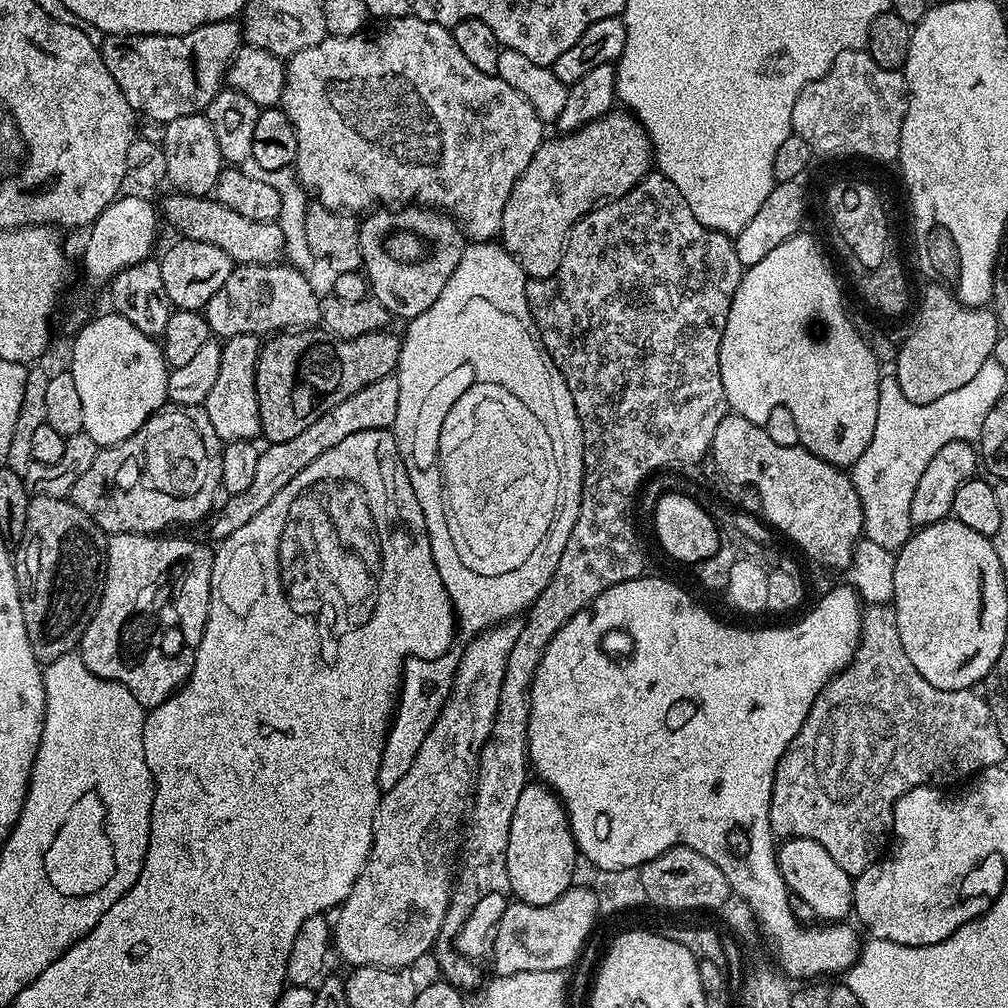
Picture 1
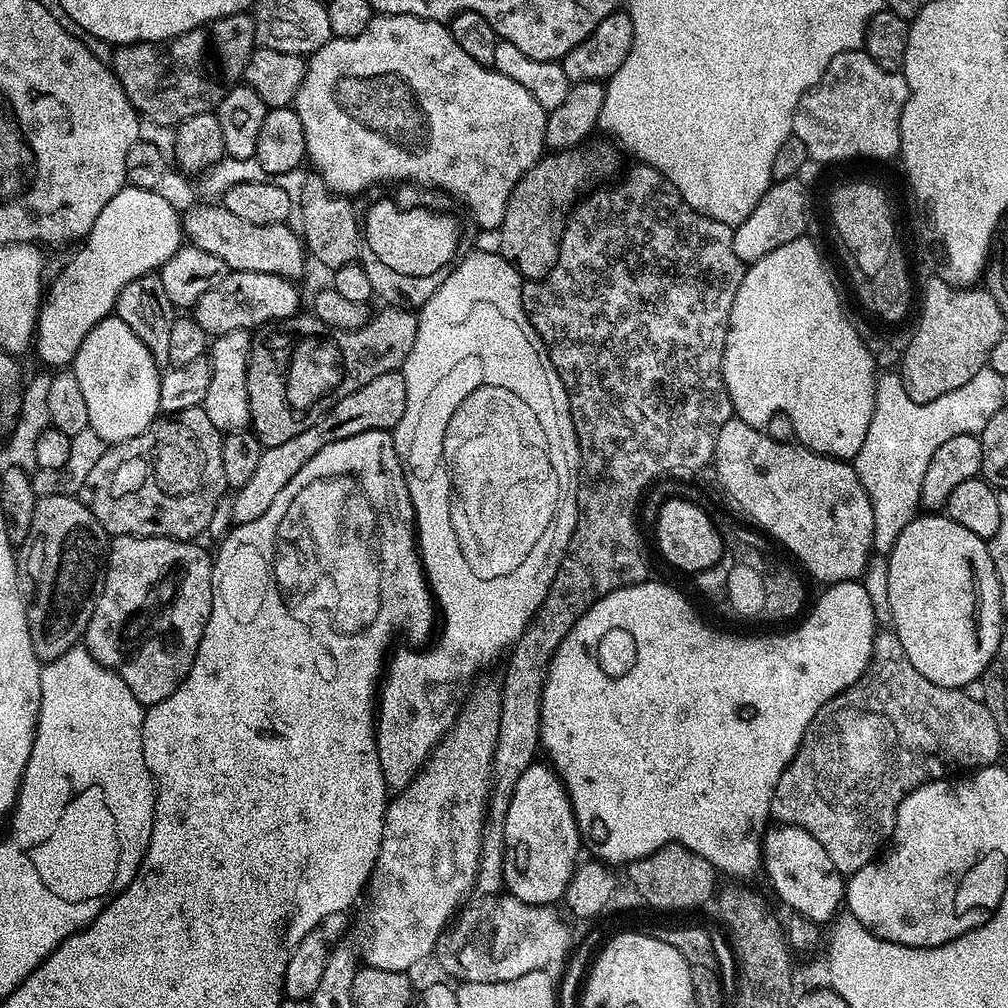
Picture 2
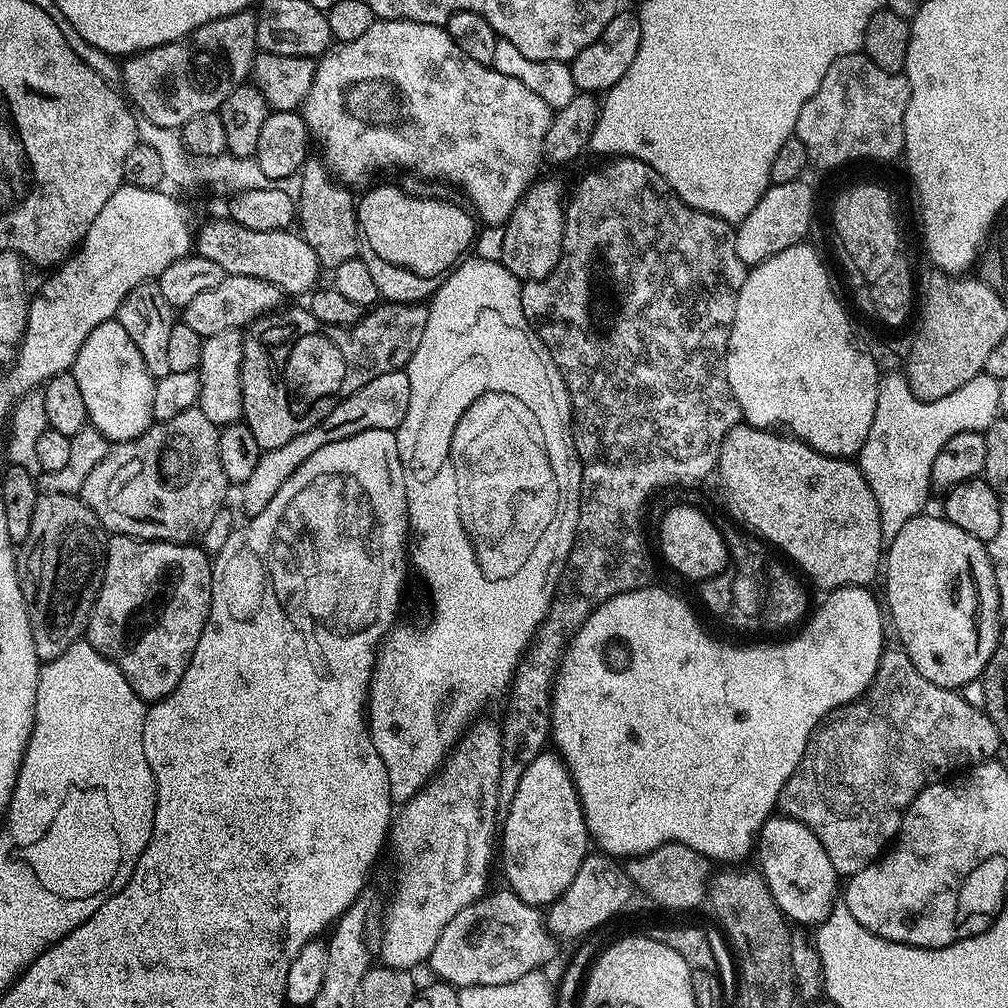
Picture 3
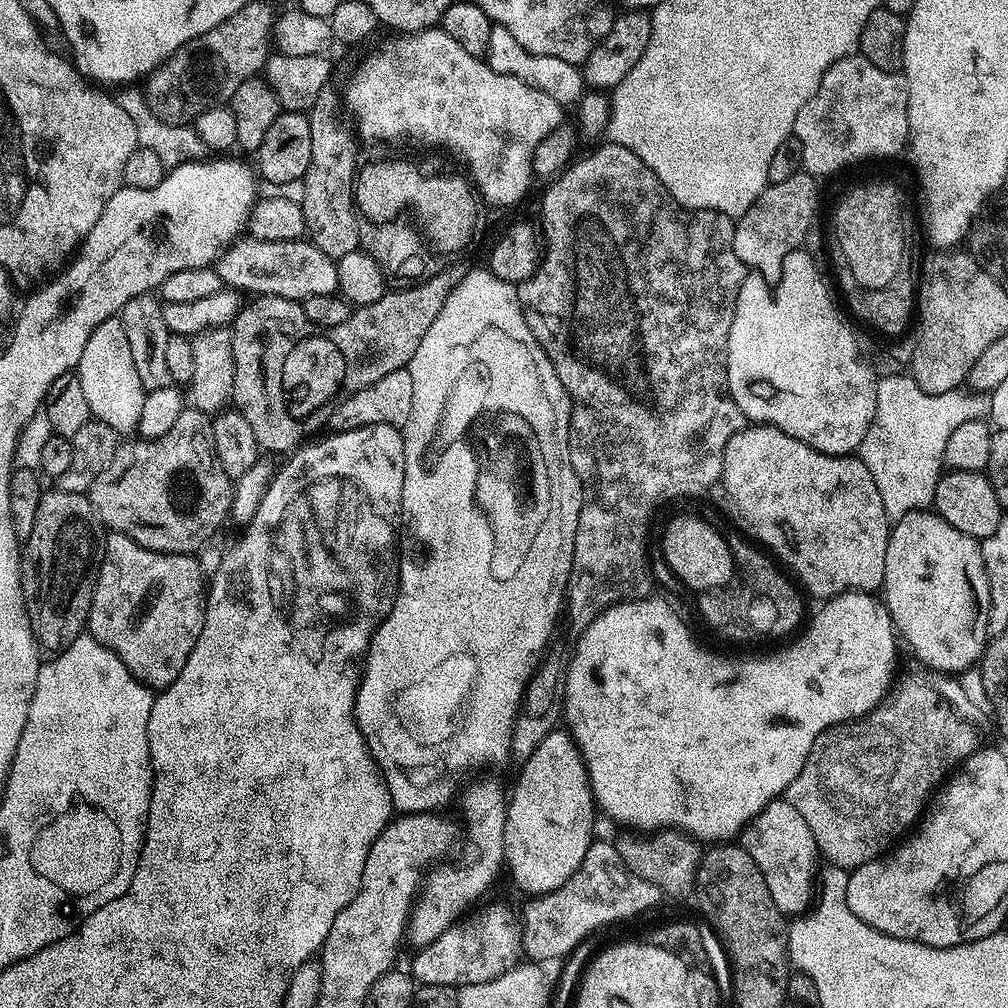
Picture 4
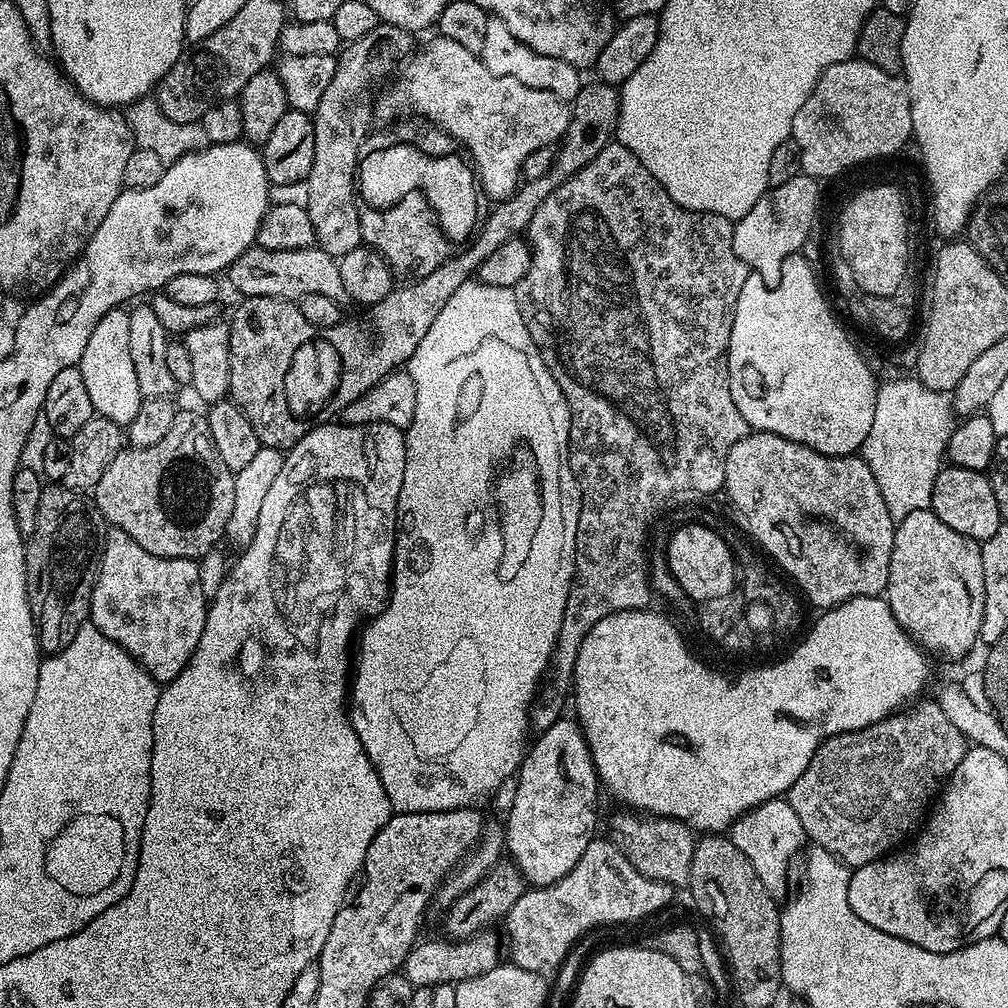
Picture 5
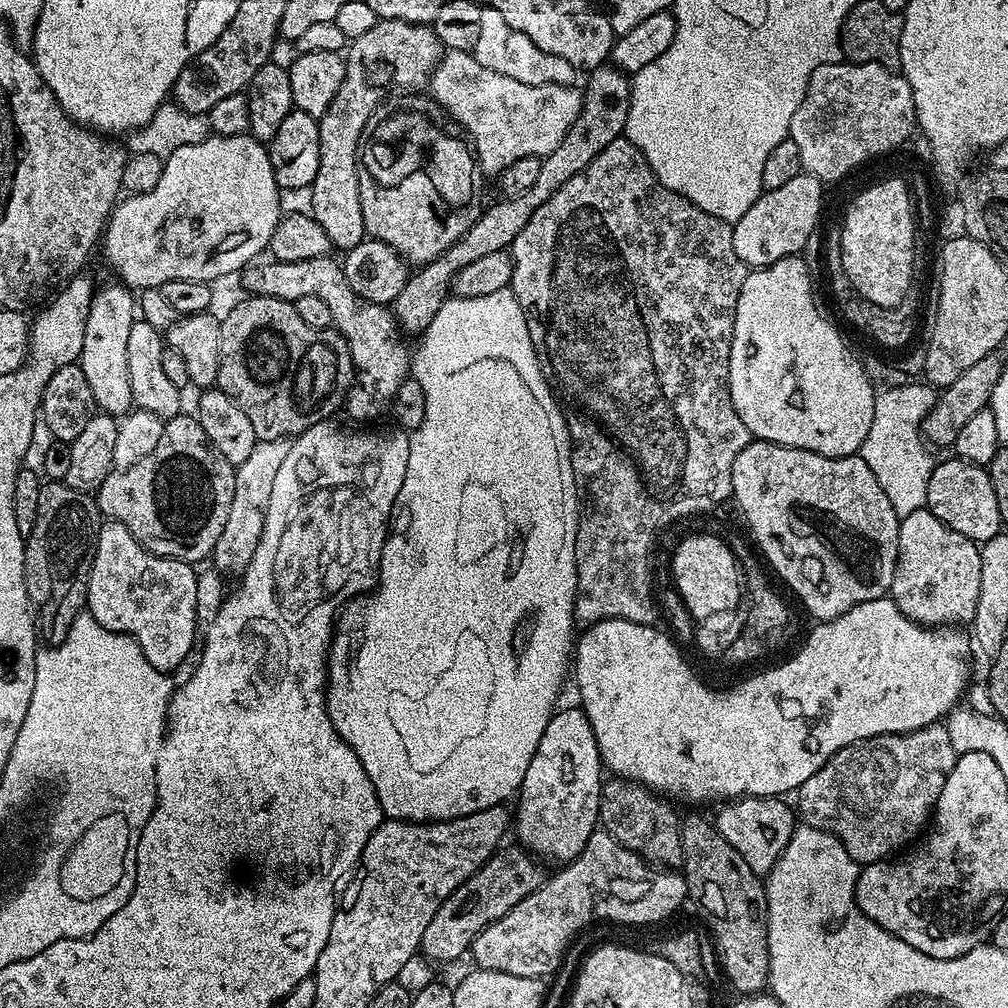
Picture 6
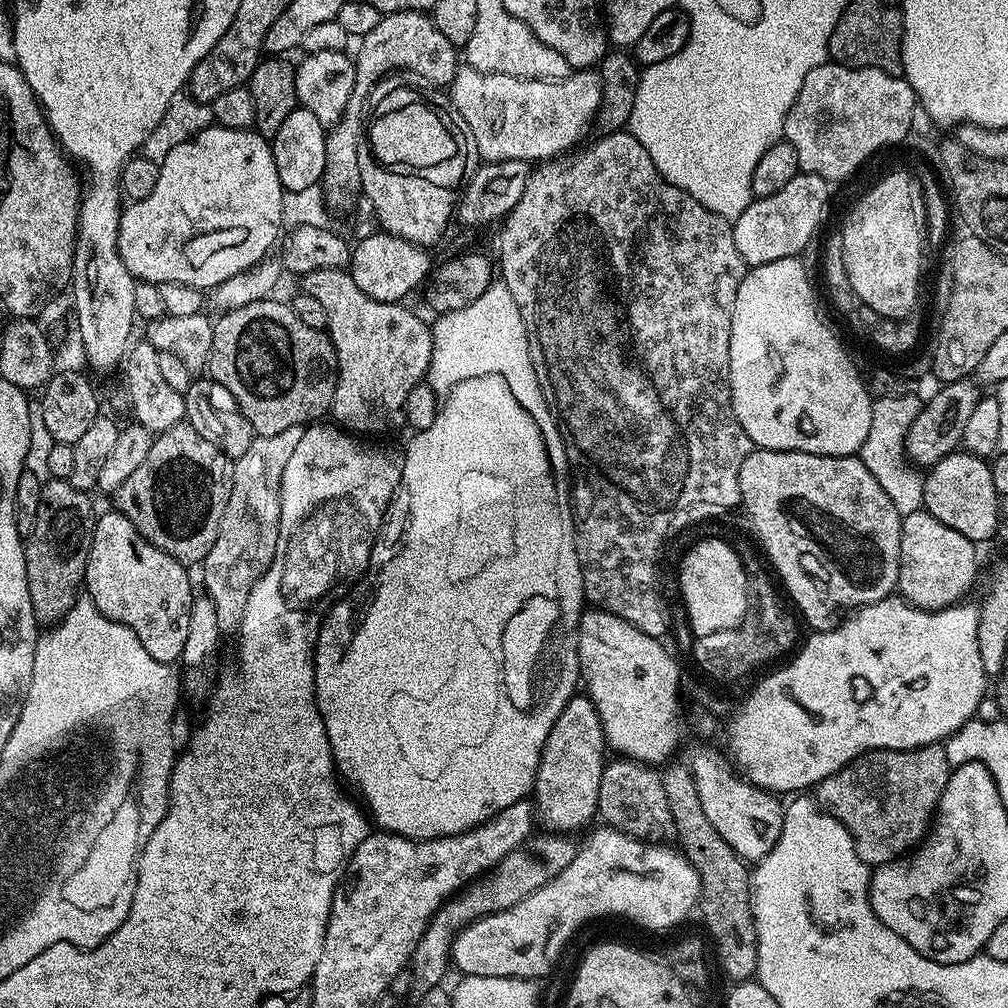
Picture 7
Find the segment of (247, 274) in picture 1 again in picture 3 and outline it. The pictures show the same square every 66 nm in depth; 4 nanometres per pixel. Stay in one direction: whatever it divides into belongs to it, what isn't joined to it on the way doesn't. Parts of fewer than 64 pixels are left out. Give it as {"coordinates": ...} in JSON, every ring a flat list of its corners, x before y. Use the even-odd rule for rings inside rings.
{"coordinates":[[225,274,222,282,218,282,218,286,206,290,203,294,197,294,191,302,186,302,182,310,182,323,190,326,194,334,203,337,222,334,222,330,244,330,259,316,273,311,281,303,280,299,280,289,275,288,270,282,262,282,260,278]]}

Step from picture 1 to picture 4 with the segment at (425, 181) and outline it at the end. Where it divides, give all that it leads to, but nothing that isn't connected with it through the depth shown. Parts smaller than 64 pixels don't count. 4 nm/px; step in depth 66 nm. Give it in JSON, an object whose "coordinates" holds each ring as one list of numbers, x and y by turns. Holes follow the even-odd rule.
{"coordinates":[[439,26,393,37,353,70,344,88,344,100,356,115,355,131,368,140,408,139,412,144,445,148,464,159,467,175,482,200,484,195,485,202,496,208,518,203,534,183,532,159,538,142,561,124,565,109,550,94,542,94,513,76,498,74,481,57,466,54]]}

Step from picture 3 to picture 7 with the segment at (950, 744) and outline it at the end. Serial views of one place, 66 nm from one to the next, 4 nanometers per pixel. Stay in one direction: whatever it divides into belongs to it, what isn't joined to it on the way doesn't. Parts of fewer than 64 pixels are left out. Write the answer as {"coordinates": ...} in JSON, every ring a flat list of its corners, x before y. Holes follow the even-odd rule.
{"coordinates":[[927,744,908,752,865,754,814,789,814,799,854,838,858,858,869,866,899,860,923,841,933,823,936,807,946,790,950,765,940,744]]}

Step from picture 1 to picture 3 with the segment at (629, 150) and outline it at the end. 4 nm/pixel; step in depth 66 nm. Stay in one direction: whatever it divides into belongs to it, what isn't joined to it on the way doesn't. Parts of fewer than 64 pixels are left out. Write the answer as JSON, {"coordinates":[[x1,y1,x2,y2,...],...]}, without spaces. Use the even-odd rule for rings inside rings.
{"coordinates":[[537,179,524,191,524,197,514,206,507,224,503,225,504,237,500,240,500,263,521,282,541,280,554,270,560,257,560,235,564,233,564,213,560,188,552,180]]}

